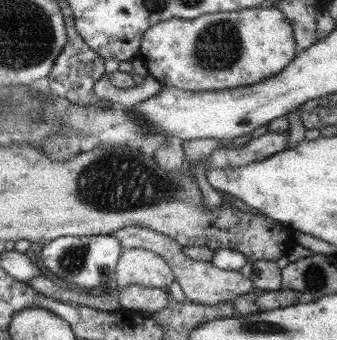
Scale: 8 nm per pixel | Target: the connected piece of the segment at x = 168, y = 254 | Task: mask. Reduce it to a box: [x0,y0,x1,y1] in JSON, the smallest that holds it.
[110,226,254,306]

